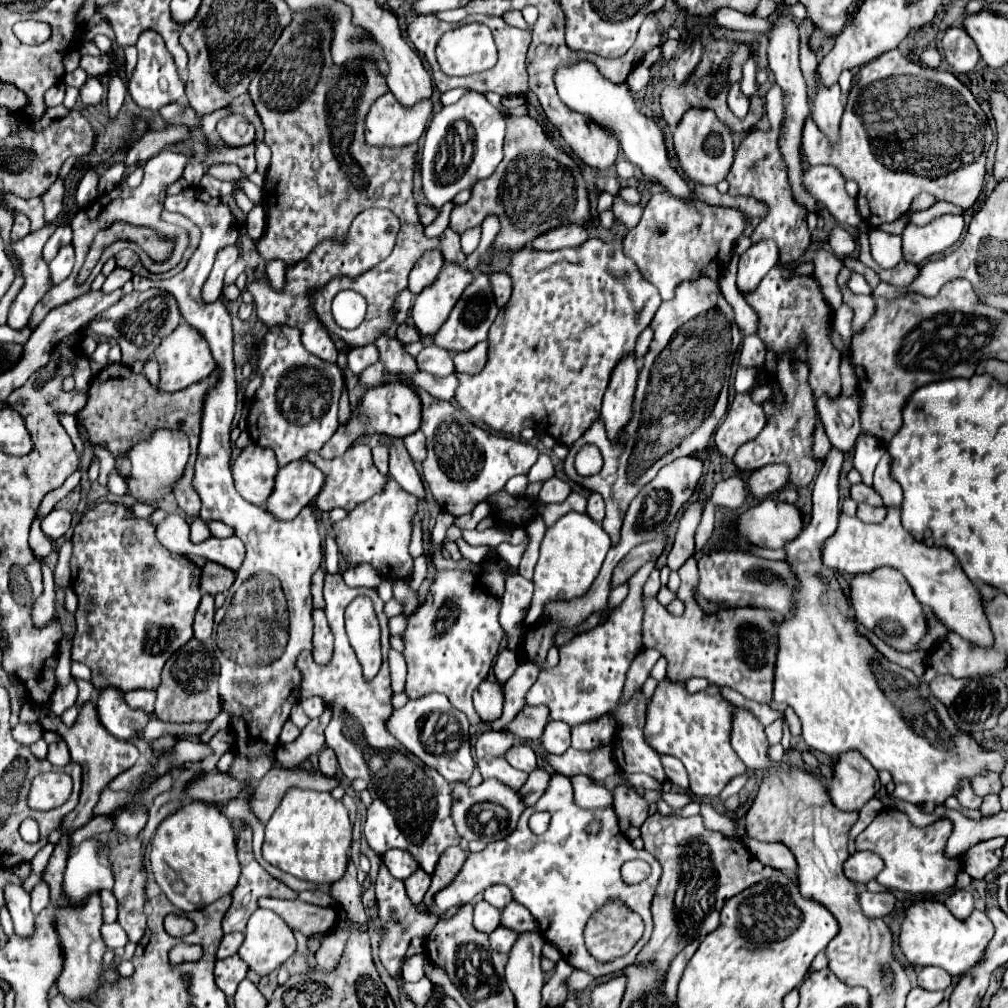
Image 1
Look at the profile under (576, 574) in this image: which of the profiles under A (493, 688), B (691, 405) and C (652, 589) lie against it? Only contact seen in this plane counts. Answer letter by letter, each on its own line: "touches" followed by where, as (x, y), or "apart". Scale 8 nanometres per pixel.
A: apart
B: touches (607, 533)
C: apart

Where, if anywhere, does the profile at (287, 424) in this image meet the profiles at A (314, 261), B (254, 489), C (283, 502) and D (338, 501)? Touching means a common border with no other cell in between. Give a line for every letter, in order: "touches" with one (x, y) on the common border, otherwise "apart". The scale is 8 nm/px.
A: touches (302, 343)
B: touches (269, 449)
C: touches (291, 461)
D: touches (310, 451)

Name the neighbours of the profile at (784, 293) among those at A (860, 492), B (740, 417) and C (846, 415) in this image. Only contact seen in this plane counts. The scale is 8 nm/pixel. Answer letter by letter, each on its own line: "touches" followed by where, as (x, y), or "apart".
A: apart
B: apart
C: touches (828, 396)

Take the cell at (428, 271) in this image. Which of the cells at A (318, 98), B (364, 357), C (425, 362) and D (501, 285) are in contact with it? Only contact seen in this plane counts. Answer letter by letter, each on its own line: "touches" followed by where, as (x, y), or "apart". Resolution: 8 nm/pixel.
A: touches (416, 261)
B: apart
C: apart
D: apart

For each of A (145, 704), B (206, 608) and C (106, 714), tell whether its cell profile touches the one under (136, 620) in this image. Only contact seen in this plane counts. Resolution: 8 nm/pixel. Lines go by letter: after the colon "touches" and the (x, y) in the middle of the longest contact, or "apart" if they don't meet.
A: touches (141, 688)
B: touches (194, 617)
C: touches (112, 685)

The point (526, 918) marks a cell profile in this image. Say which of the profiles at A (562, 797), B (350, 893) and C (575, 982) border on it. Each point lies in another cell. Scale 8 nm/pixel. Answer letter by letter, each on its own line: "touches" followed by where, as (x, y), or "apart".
A: touches (529, 913)
B: apart
C: apart

